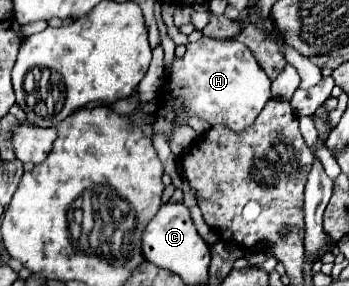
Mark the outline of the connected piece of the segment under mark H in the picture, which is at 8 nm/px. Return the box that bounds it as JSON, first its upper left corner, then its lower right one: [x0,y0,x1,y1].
[153,37,271,141]

